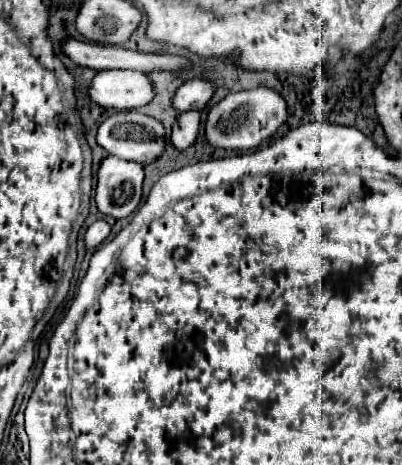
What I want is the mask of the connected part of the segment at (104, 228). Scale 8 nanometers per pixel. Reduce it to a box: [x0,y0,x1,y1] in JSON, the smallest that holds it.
[85,219,111,249]

